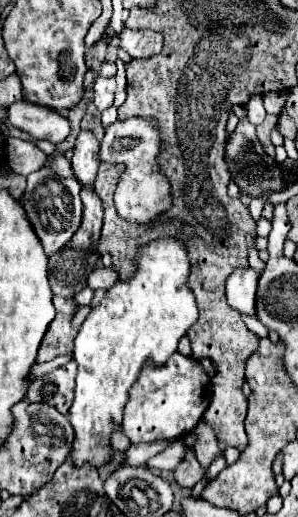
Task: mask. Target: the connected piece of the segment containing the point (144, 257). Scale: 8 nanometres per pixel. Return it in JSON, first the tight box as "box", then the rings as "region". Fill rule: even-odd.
{"box":[69,238,199,466],"region":[[[165,238],[147,244],[137,258],[139,270],[129,282],[117,282],[81,324],[75,338],[73,358],[79,364],[75,400],[69,422],[75,430],[71,462],[75,466],[105,466],[113,458],[111,434],[121,428],[129,388],[137,382],[141,368],[151,362],[163,366],[177,350],[181,336],[197,322],[199,310],[187,286],[189,260],[183,240]]]}

